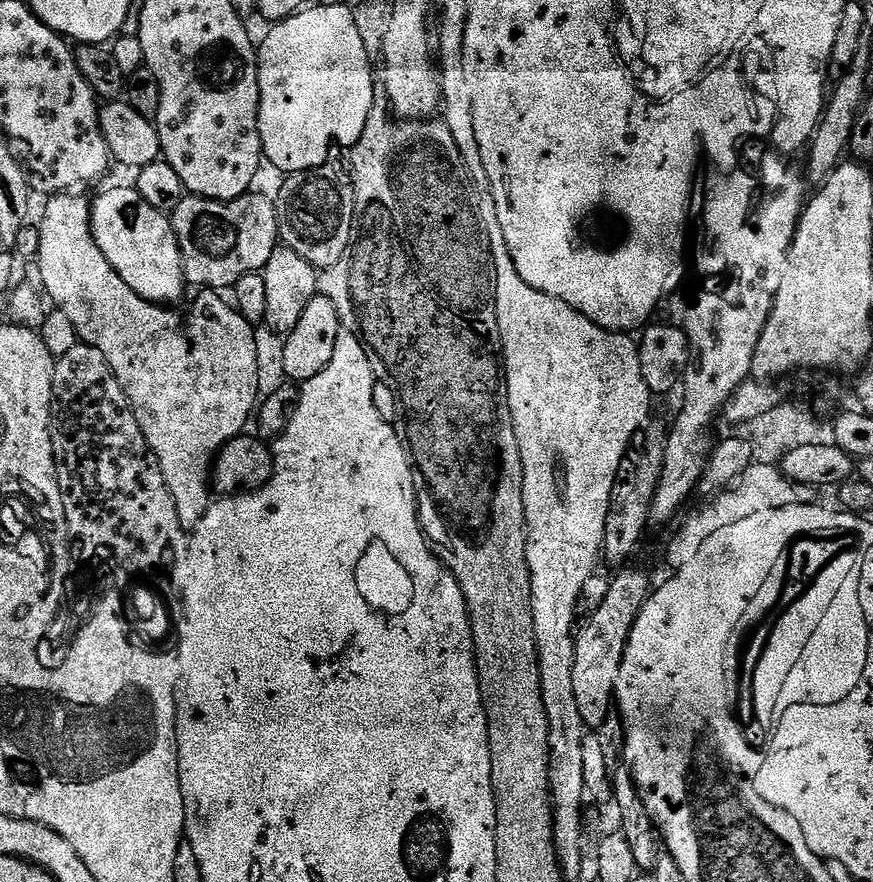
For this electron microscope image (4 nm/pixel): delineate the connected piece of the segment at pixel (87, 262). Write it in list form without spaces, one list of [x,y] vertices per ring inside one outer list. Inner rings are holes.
[[[57,194],[47,201],[48,209],[44,212],[44,217],[38,220],[38,227],[41,232],[41,248],[38,255],[40,262],[40,280],[44,283],[43,291],[47,299],[54,303],[55,311],[61,312],[70,322],[73,323],[77,337],[83,343],[89,344],[90,347],[98,349],[106,358],[110,370],[116,375],[116,381],[122,386],[129,404],[132,405],[133,412],[136,413],[136,421],[142,430],[142,434],[148,443],[148,450],[153,460],[156,461],[160,468],[162,478],[166,478],[166,486],[170,490],[170,498],[174,498],[174,506],[178,510],[178,518],[181,525],[194,526],[204,515],[210,503],[210,481],[212,478],[212,464],[216,461],[216,455],[233,440],[235,436],[241,435],[244,428],[249,427],[250,421],[254,416],[254,409],[258,404],[258,395],[256,396],[256,387],[260,384],[260,356],[256,353],[256,331],[253,325],[248,323],[246,318],[242,318],[231,303],[228,304],[223,300],[221,293],[216,290],[204,290],[199,293],[200,297],[196,300],[196,316],[179,316],[176,312],[168,312],[167,307],[159,304],[152,304],[149,300],[144,300],[106,262],[106,254],[98,250],[96,239],[92,237],[92,210],[90,207],[89,197],[84,194]]]

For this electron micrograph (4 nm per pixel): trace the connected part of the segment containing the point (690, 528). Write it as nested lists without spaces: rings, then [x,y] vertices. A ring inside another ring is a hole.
[[[753,462],[749,464],[743,476],[736,481],[731,490],[717,495],[713,504],[700,508],[680,528],[680,533],[668,544],[667,567],[675,570],[686,566],[686,562],[694,559],[702,542],[722,530],[722,526],[731,526],[733,522],[742,522],[742,518],[750,518],[750,514],[758,514],[758,510],[774,510],[775,508],[790,508],[794,504],[811,504],[817,499],[817,489],[809,484],[796,484],[788,480],[775,463]]]

